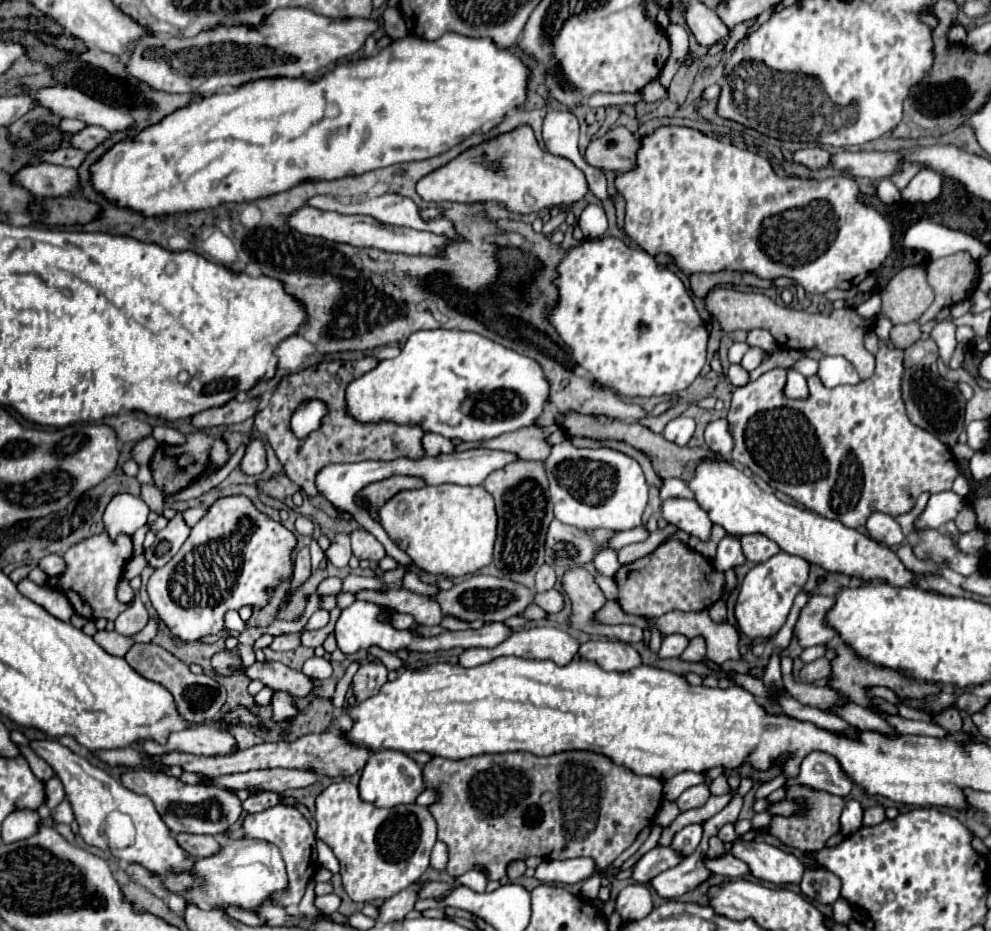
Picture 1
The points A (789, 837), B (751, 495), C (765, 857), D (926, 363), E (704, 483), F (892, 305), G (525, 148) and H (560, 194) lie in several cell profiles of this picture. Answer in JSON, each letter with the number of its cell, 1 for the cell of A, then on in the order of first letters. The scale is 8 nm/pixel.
{"A":1,"B":2,"C":3,"D":4,"E":2,"F":5,"G":6,"H":6}

